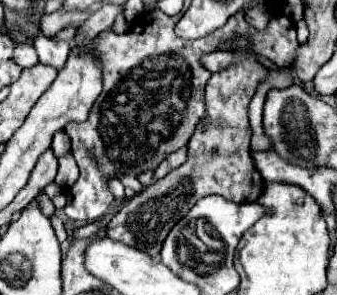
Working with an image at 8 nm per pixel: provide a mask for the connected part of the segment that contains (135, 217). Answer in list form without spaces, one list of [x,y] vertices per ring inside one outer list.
[[[242,54],[234,56],[232,66],[212,74],[212,84],[206,86],[206,118],[196,126],[190,142],[188,142],[188,160],[176,168],[174,172],[168,172],[166,178],[156,180],[152,186],[148,186],[144,192],[136,194],[108,224],[108,236],[112,240],[118,240],[122,244],[130,244],[132,248],[138,248],[146,252],[148,256],[156,258],[160,256],[160,248],[174,224],[190,212],[190,208],[204,196],[208,194],[218,194],[224,196],[230,202],[256,202],[264,190],[264,180],[260,172],[256,170],[252,156],[250,156],[250,138],[252,138],[252,128],[248,122],[248,104],[256,92],[256,86],[260,78],[264,78],[268,70],[256,60],[254,54]]]

